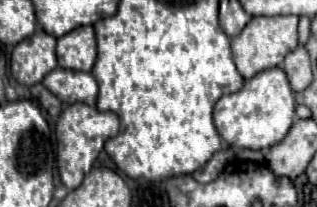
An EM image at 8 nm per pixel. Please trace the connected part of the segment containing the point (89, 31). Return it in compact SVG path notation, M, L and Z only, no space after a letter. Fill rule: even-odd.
M81 26L57 38L57 60L61 68L91 72L97 58L93 26Z

